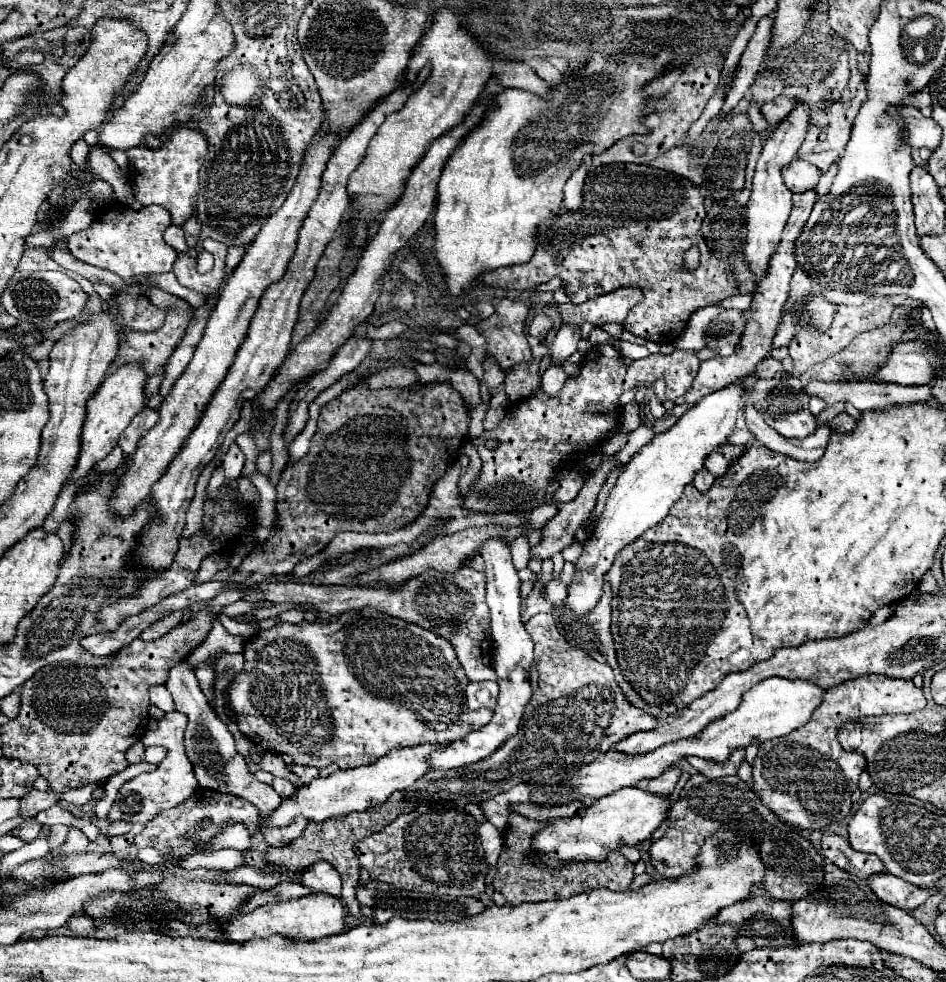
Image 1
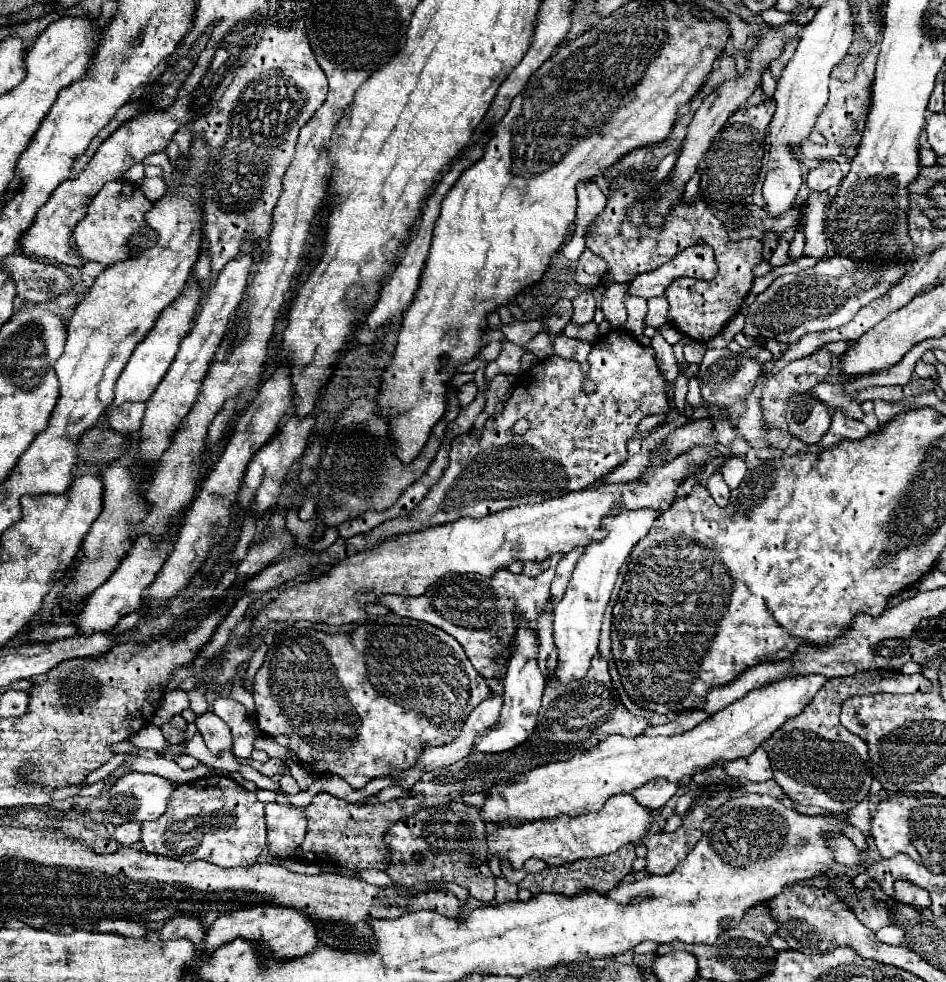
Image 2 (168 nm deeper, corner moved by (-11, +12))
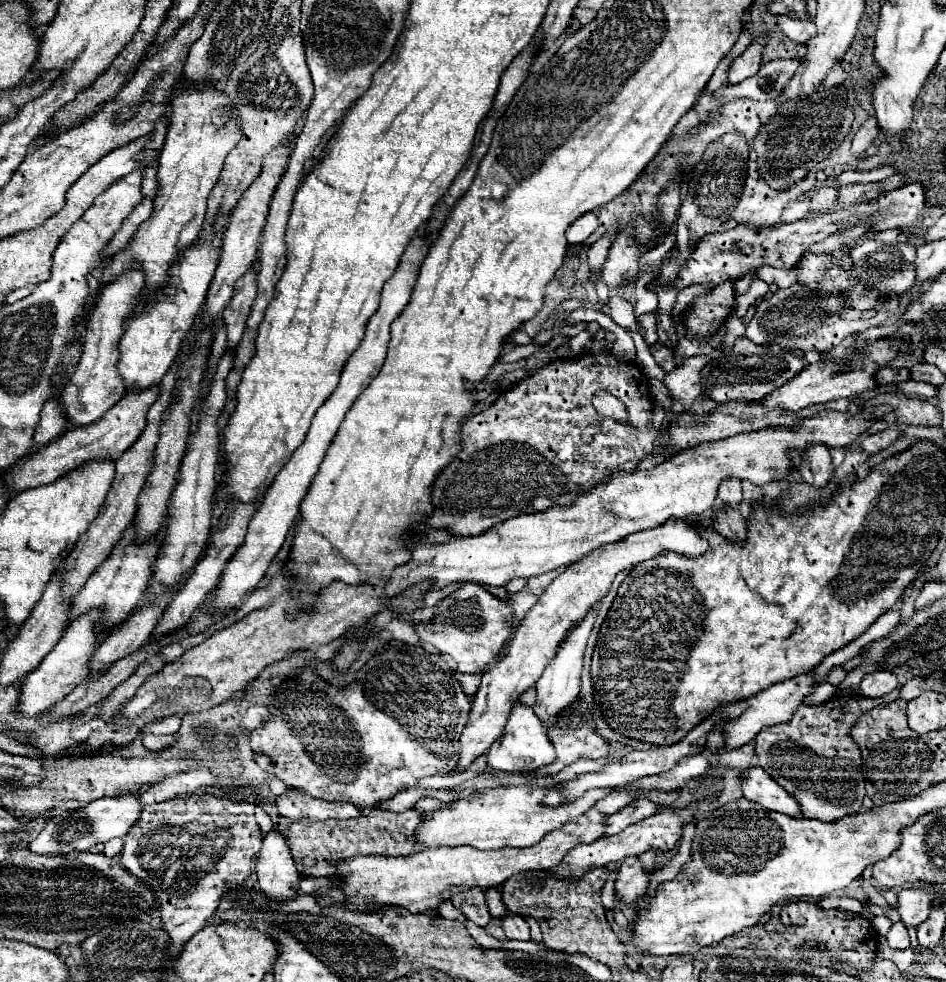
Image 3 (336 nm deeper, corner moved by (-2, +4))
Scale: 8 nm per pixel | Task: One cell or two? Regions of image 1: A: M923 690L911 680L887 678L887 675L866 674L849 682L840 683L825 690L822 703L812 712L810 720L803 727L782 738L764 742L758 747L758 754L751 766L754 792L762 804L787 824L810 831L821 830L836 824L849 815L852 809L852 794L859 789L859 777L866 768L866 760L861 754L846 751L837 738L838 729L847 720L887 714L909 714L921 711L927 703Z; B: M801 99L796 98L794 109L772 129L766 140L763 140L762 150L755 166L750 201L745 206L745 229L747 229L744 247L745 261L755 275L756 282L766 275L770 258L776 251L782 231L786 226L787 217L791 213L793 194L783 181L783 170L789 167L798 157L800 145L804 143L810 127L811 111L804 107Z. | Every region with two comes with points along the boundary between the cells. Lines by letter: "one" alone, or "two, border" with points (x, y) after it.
A: one
B: one

